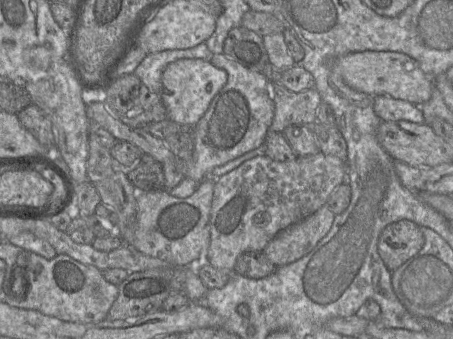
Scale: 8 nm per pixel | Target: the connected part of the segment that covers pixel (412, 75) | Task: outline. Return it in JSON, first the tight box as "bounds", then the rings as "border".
{"bounds":[336,51,434,106],"border":[[[362,51],[341,56],[336,60],[336,72],[351,88],[372,96],[390,96],[417,106],[427,102],[434,88],[433,79],[427,76],[419,64],[399,52]]]}

